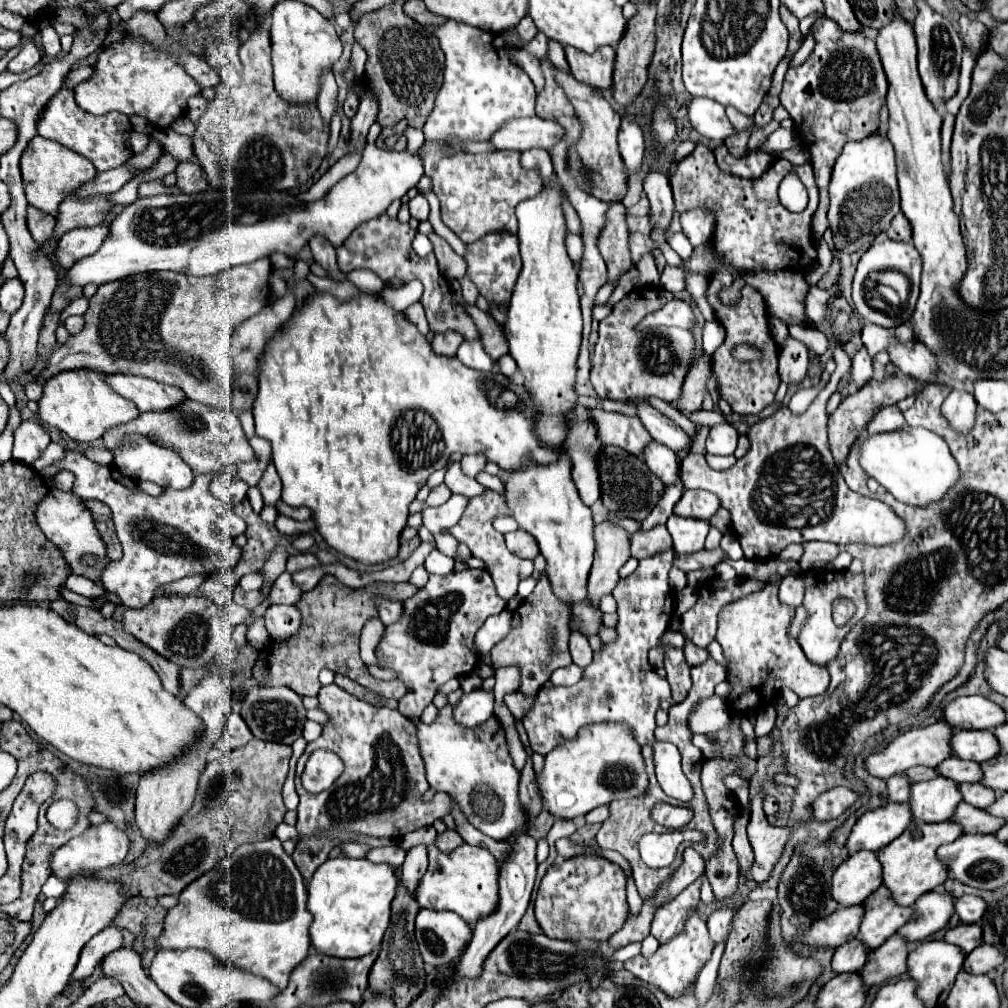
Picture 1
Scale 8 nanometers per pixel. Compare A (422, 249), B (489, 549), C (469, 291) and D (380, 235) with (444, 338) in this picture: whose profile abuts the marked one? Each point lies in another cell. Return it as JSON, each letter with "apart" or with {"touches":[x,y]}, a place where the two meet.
{"A":"apart","B":"apart","C":"apart","D":{"touches":[453,330]}}

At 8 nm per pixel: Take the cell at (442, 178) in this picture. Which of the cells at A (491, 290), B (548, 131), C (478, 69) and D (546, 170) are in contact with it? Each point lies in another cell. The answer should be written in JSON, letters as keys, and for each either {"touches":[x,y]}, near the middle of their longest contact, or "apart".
{"A":{"touches":[489,233]},"B":{"touches":[507,149]},"C":{"touches":[443,146]},"D":{"touches":[530,170]}}

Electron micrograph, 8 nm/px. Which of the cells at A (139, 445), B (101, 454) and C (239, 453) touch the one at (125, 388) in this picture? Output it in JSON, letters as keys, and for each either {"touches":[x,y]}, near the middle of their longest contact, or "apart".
{"A":"apart","B":"apart","C":{"touches":[165,409]}}

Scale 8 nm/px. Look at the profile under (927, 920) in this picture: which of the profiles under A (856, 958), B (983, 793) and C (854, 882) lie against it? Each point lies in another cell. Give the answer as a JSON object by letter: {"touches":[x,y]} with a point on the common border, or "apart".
{"A":"apart","B":"apart","C":"apart"}

